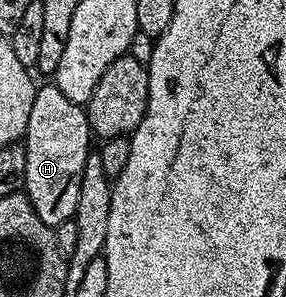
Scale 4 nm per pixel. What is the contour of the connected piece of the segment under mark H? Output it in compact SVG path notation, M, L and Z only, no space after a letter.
M53 82L36 87L33 110L29 110L29 122L25 137L26 192L37 218L50 228L72 219L77 210L77 194L81 194L81 174L92 151L93 133L89 126L87 109L77 102L69 102L65 94Z

